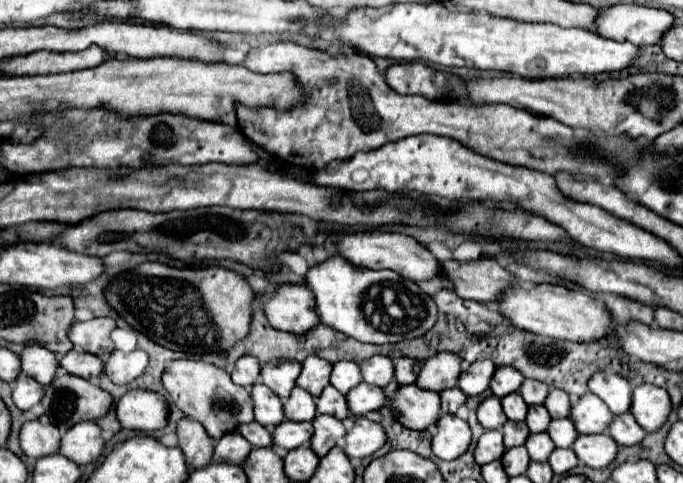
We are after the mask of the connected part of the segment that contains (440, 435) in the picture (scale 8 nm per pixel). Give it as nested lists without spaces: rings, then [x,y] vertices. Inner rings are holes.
[[[441,414],[433,434],[433,454],[441,460],[455,460],[467,452],[471,444],[471,428],[465,420]]]

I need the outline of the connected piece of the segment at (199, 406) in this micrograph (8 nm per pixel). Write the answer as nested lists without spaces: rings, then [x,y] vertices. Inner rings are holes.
[[[173,360],[163,372],[163,384],[171,394],[173,402],[193,420],[201,422],[211,438],[219,440],[223,434],[237,430],[237,426],[253,422],[251,394],[247,388],[233,384],[227,370],[221,370],[209,362],[195,360]]]

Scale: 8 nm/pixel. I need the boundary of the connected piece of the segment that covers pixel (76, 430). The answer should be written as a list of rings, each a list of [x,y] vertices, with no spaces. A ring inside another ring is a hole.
[[[79,422],[61,438],[59,454],[67,456],[75,464],[91,464],[97,462],[103,448],[105,440],[101,428],[95,422]]]

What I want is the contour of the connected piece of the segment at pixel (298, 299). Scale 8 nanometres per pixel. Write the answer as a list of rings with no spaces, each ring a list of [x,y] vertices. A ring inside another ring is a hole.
[[[303,284],[277,286],[277,292],[269,300],[263,300],[263,310],[271,326],[289,334],[305,334],[311,326],[319,324],[315,296]]]

